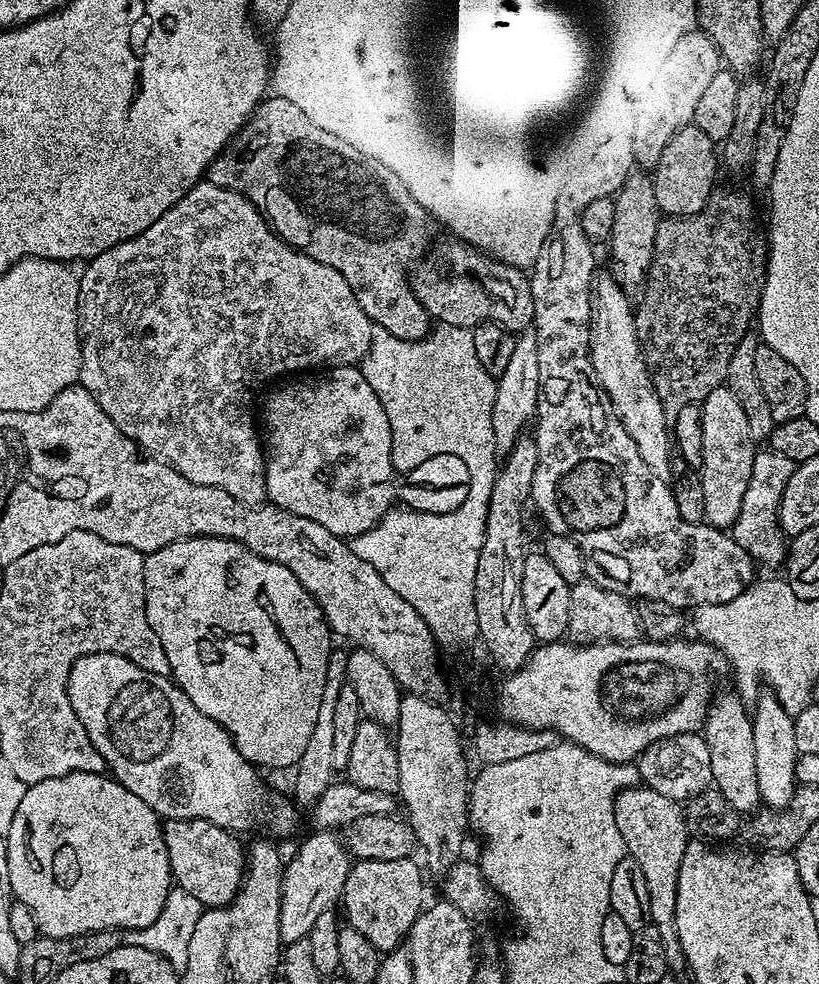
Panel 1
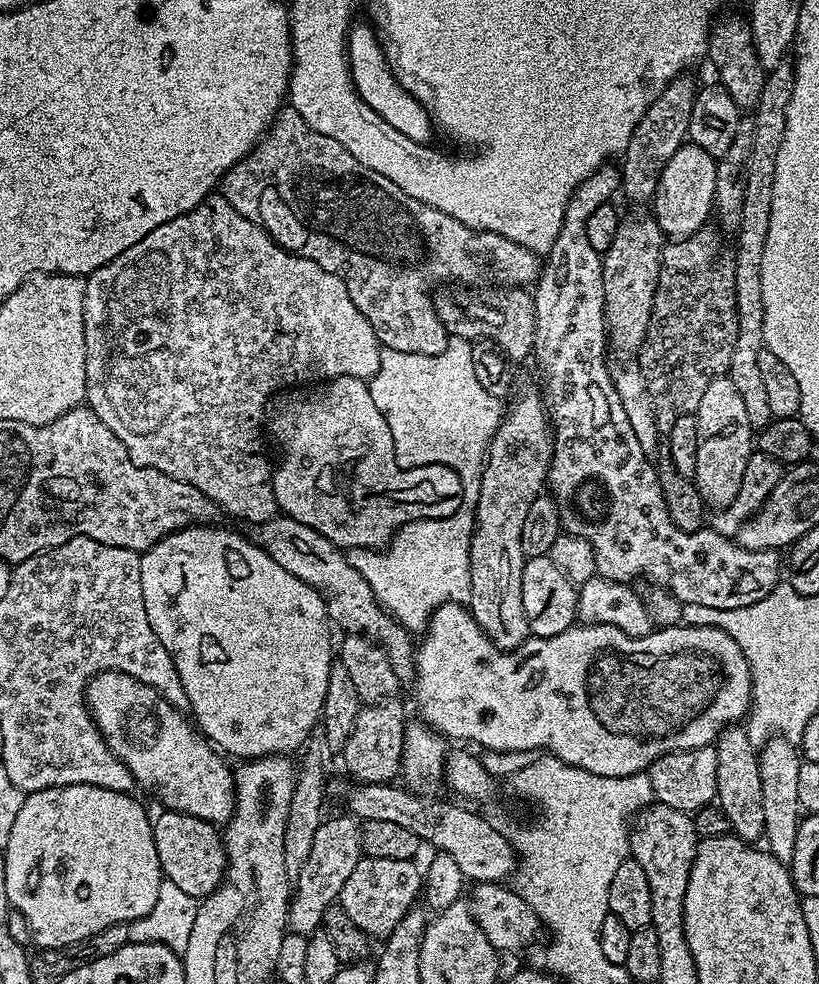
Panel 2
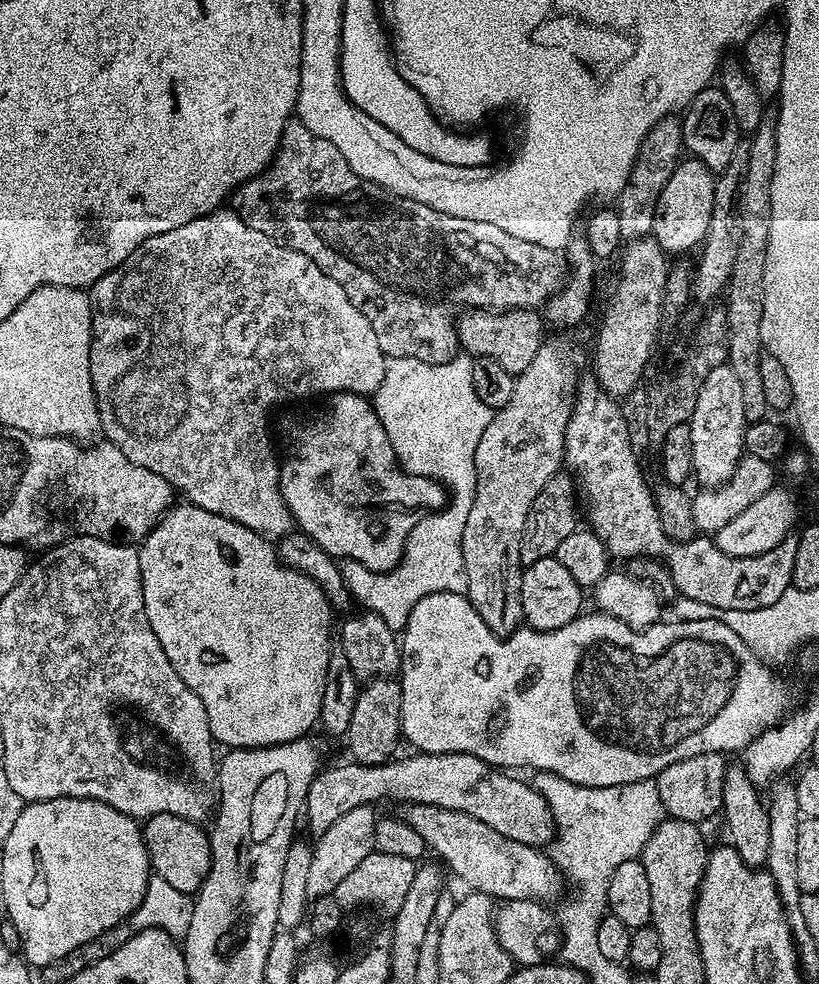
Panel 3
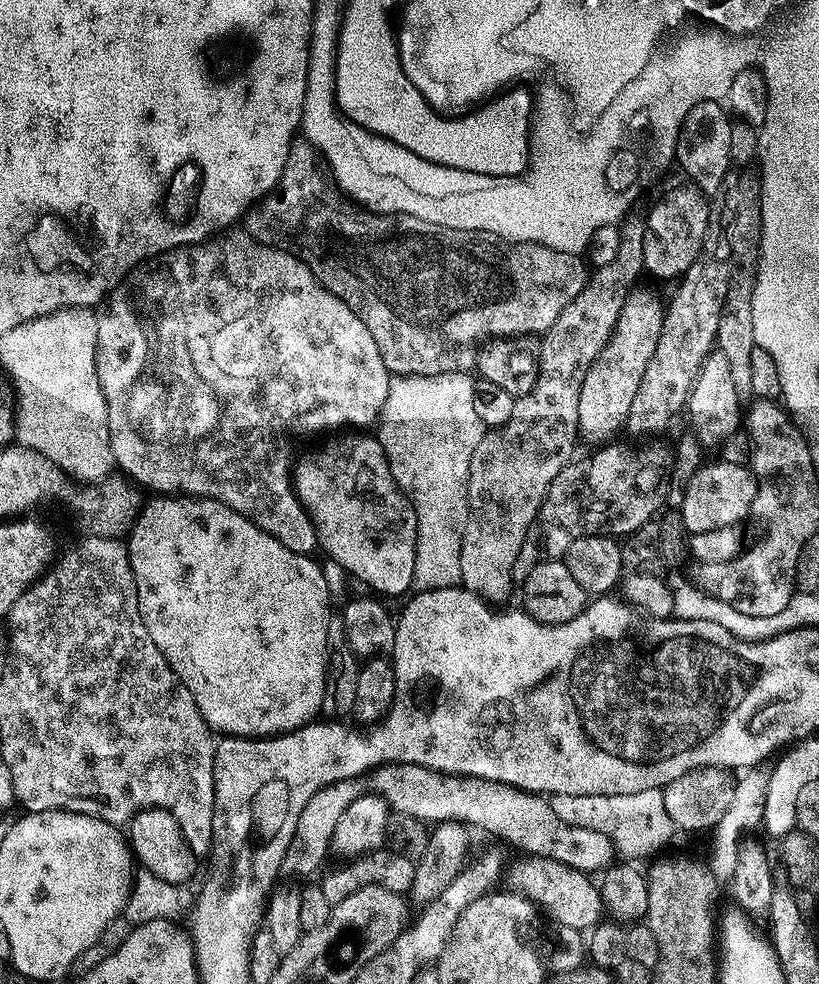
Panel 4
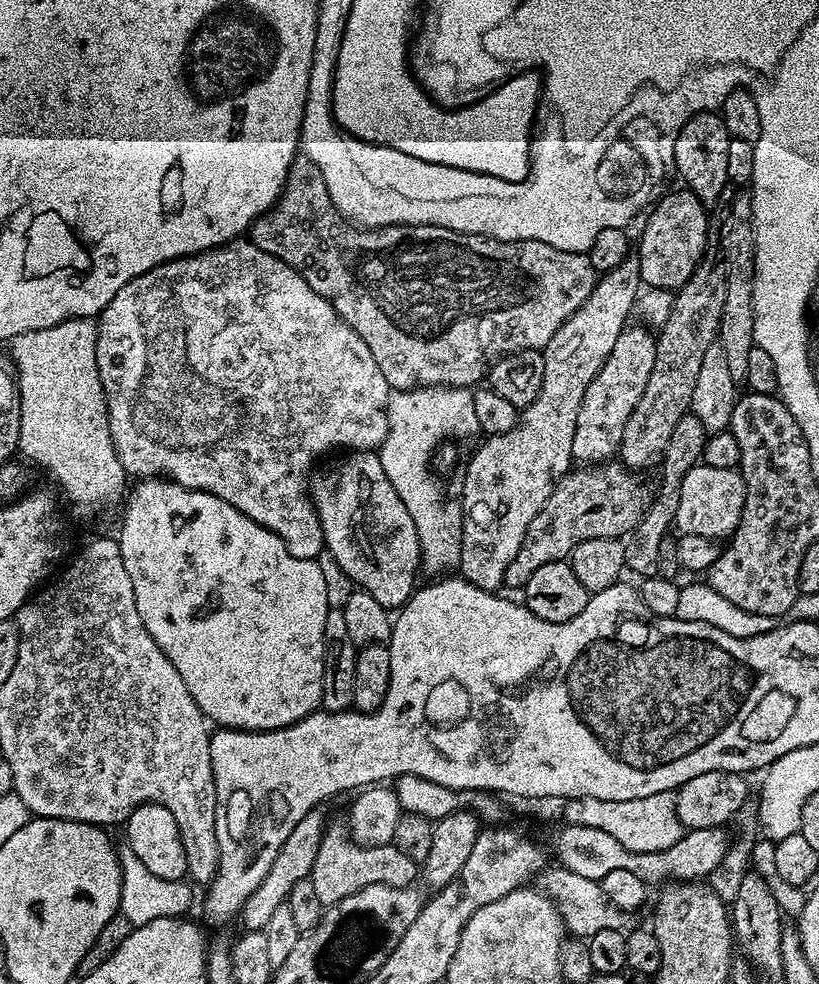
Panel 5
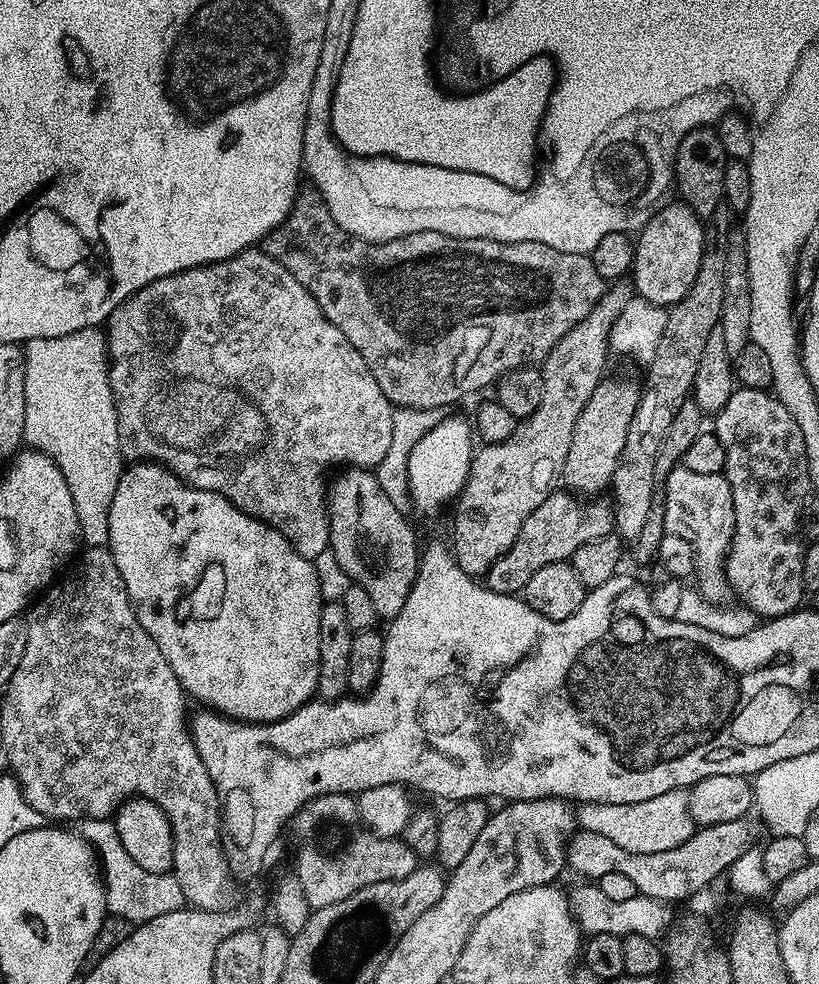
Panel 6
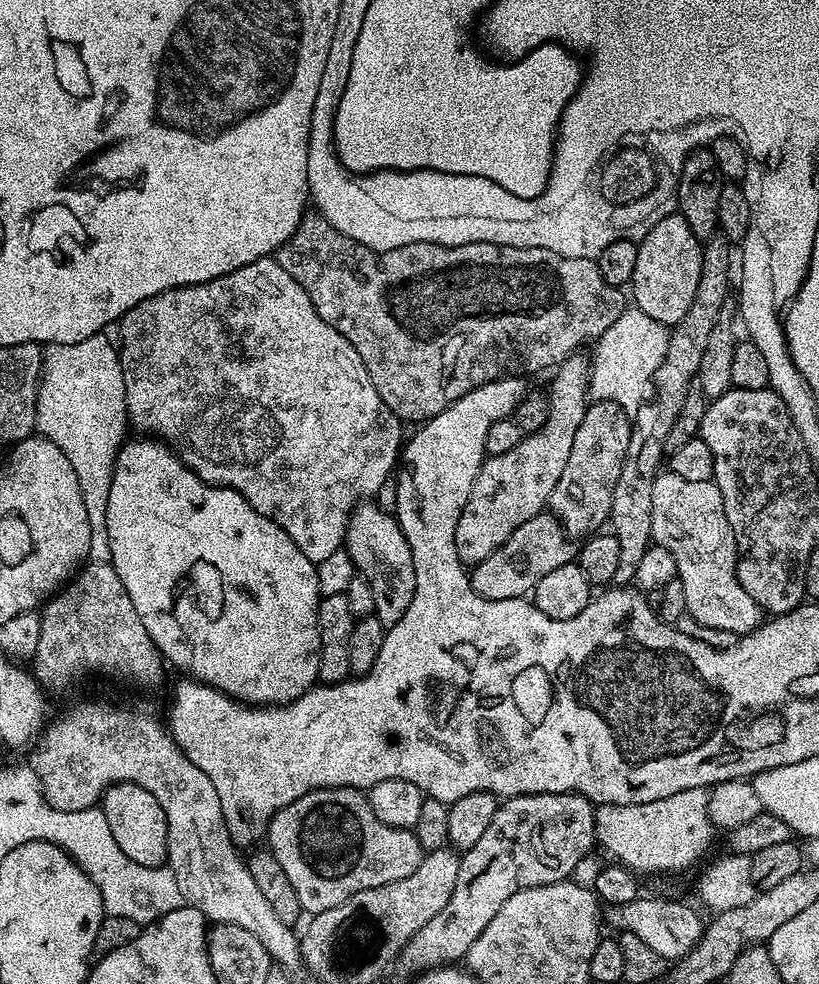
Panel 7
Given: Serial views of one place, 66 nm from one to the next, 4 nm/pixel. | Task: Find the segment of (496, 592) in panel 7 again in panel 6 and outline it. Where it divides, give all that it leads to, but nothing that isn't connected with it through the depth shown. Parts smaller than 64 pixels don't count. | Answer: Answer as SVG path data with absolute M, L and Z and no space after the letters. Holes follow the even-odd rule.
M553 491L542 502L542 506L538 506L538 510L534 510L534 514L526 518L514 546L510 546L510 550L506 550L506 554L502 554L502 558L498 558L486 573L487 587L496 592L523 593L526 582L530 582L530 578L534 578L534 574L538 574L542 566L571 561L578 546L586 546L586 542L613 535L613 505L611 508L610 505L603 504L603 499L596 498L589 503L592 504L589 508L583 508L571 499L575 500L567 491Z

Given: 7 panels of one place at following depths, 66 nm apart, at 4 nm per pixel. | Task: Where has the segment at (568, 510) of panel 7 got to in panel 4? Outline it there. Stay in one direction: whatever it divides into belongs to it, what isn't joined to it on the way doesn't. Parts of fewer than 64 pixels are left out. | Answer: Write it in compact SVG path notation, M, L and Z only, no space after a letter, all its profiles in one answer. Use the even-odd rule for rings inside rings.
M641 286L629 293L608 341L602 346L598 358L592 360L582 382L578 398L578 422L583 433L586 431L592 436L612 438L619 428L625 427L634 394L638 394L638 386L642 386L642 378L646 374L646 365L654 354L654 346L658 346L658 334L662 334L665 315L665 305L662 300L660 304L654 293L647 292Z

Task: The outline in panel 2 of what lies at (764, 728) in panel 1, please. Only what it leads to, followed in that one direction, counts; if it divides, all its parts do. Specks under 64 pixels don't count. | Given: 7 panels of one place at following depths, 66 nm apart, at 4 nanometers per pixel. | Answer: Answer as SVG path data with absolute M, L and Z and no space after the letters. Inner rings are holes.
M774 735L759 749L760 773L762 774L762 814L764 815L764 835L767 851L783 864L791 865L794 854L796 826L802 819L802 809L798 798L798 770L802 757L797 745L781 735Z

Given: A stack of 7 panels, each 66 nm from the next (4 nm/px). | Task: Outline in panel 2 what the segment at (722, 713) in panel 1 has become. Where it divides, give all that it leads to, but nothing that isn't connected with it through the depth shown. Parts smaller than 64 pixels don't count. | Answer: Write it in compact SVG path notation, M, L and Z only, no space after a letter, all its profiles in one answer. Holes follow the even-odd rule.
M729 726L714 741L718 758L718 807L728 820L729 829L745 842L756 842L764 835L762 814L762 774L760 757L752 746L747 731L740 726Z

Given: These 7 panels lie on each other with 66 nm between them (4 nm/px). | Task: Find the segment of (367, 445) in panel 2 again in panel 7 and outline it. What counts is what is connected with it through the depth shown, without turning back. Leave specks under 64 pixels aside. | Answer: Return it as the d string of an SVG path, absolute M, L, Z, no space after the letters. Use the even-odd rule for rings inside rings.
M376 502L357 504L348 520L343 547L347 549L358 576L368 582L373 590L374 614L378 622L386 626L396 624L398 618L410 610L410 598L414 598L416 579L410 542L406 542L406 534L402 534L395 515Z

